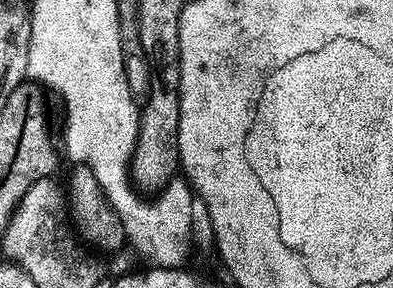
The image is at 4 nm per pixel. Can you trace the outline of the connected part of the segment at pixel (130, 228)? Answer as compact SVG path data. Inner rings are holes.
M180 176L180 184L176 184L176 192L170 198L155 200L154 197L136 196L128 192L112 194L111 207L118 213L124 224L124 232L129 245L135 246L151 267L159 270L176 270L187 265L186 257L192 251L192 200L196 197L191 185L185 177ZM146 197L146 198L145 198Z

